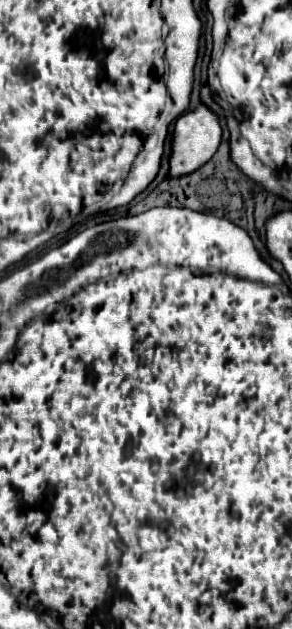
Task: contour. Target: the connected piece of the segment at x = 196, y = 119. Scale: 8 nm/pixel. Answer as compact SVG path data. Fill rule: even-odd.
M201 103L195 111L189 111L189 113L181 115L175 123L169 175L171 177L181 177L181 175L193 173L199 167L203 167L209 161L209 157L213 157L213 153L217 153L217 149L221 145L221 137L223 137L223 131L221 131L221 125L219 125L219 117L207 105Z

